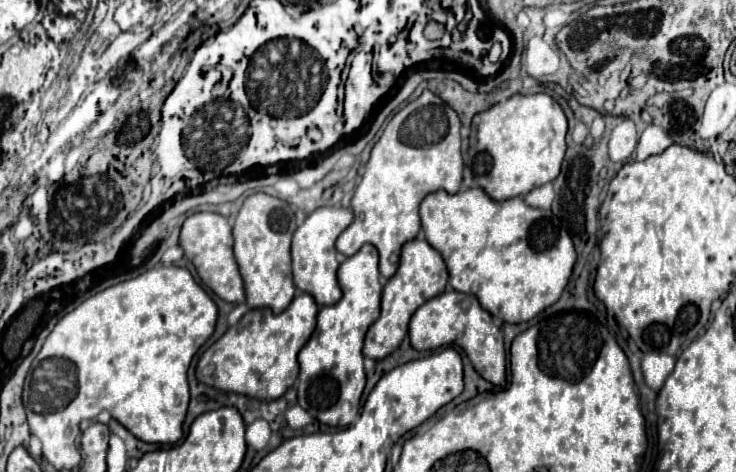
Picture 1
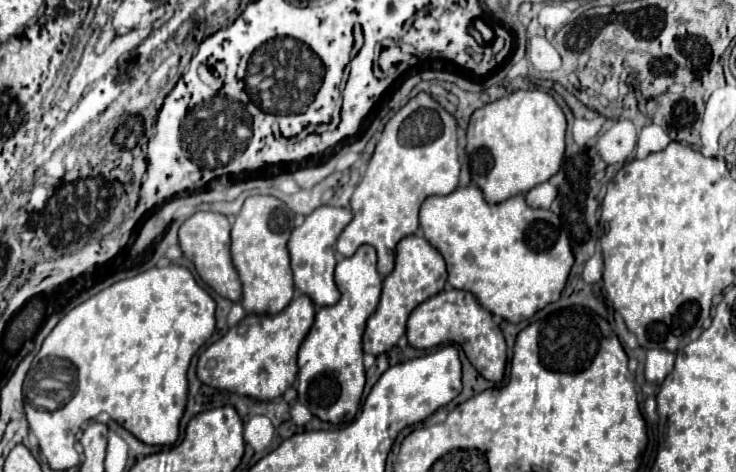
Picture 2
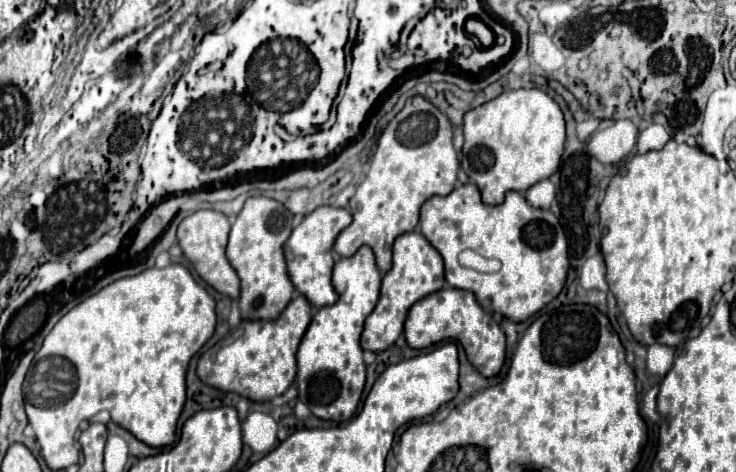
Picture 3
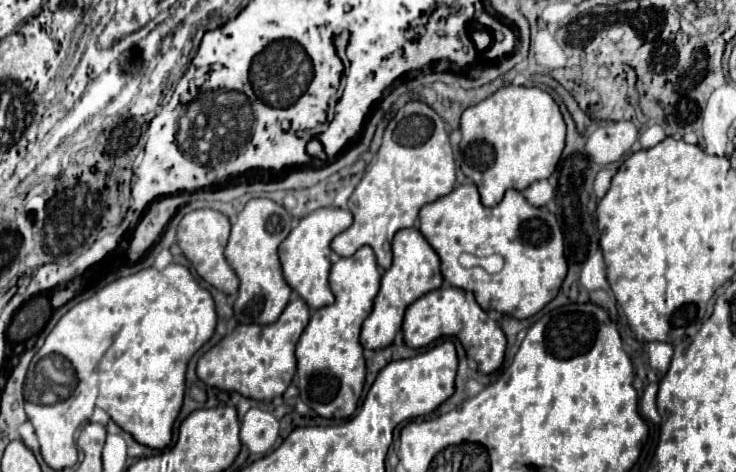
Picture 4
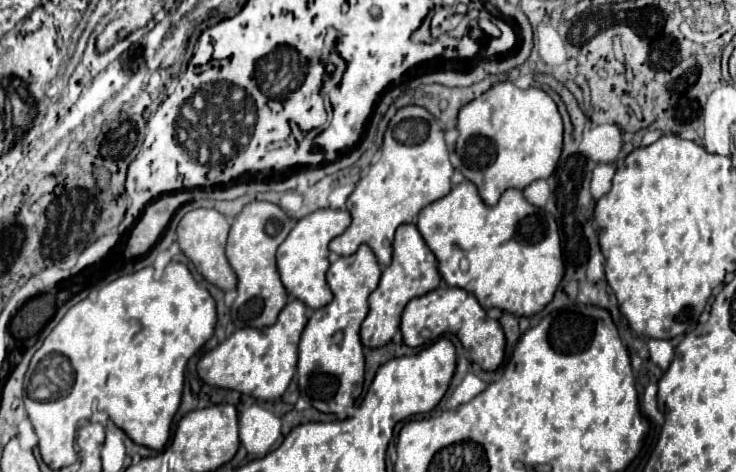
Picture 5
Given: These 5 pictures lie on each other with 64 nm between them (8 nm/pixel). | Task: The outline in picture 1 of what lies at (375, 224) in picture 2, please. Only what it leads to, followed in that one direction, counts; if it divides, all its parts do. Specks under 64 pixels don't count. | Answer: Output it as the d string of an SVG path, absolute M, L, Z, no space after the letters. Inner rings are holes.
M424 90L420 98L406 104L388 122L380 140L372 148L372 156L364 166L362 182L354 192L352 198L354 222L336 240L336 250L342 252L344 256L356 254L356 246L362 246L366 242L376 246L380 254L380 274L384 278L394 276L398 268L402 244L416 238L420 232L420 218L418 218L420 202L428 194L438 190L446 190L448 194L456 194L460 190L462 168L464 168L462 152L460 152L460 118L456 116L456 112L452 112L452 108L440 106L448 118L448 132L440 142L432 144L432 148L416 148L406 140L408 134L404 130L406 118L422 106L438 106L438 104L444 102L436 94Z

